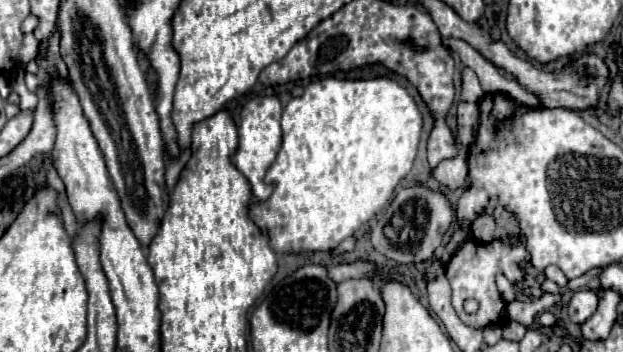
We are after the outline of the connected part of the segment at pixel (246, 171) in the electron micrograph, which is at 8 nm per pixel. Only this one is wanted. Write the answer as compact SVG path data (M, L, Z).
M256 96L244 106L244 110L240 114L240 128L238 128L240 144L238 144L238 150L232 160L234 160L234 166L250 180L252 192L254 192L256 200L260 200L260 202L268 200L270 194L274 192L274 184L266 184L264 174L276 160L276 154L282 144L280 114L282 114L282 106L276 96Z

